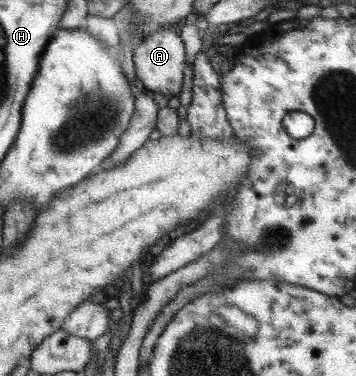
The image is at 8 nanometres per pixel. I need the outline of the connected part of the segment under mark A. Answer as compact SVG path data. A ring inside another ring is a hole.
M158 26L135 46L132 50L135 76L143 87L150 92L158 92L162 96L177 96L182 88L182 70L184 70L184 45L178 32L170 26Z

